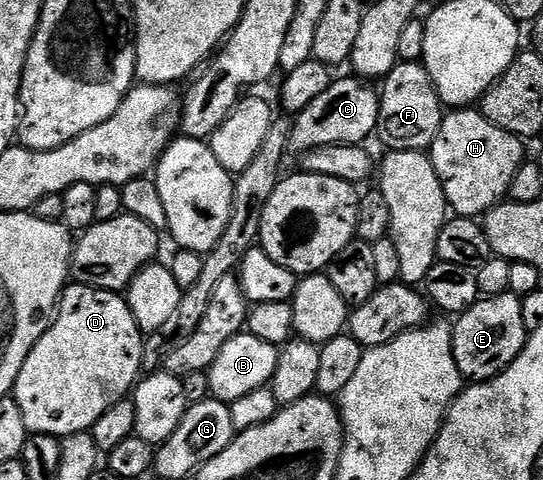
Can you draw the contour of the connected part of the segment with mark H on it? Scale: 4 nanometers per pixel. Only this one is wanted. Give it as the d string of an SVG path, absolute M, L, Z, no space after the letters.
M473 107L447 111L428 155L442 183L449 211L458 218L478 218L503 203L516 170L524 162L522 144L519 137L488 122Z

